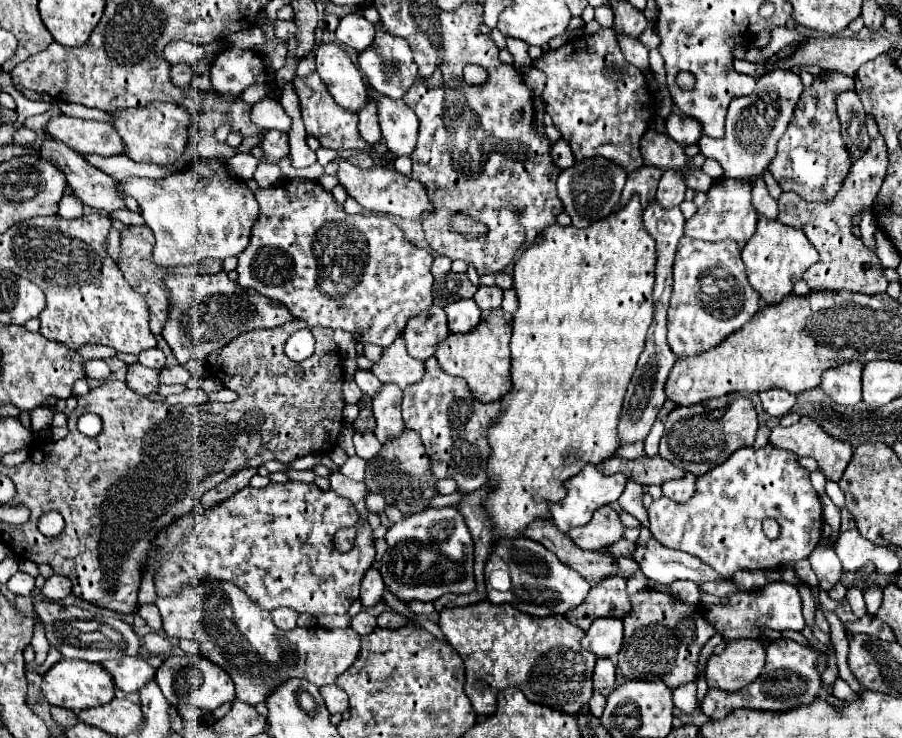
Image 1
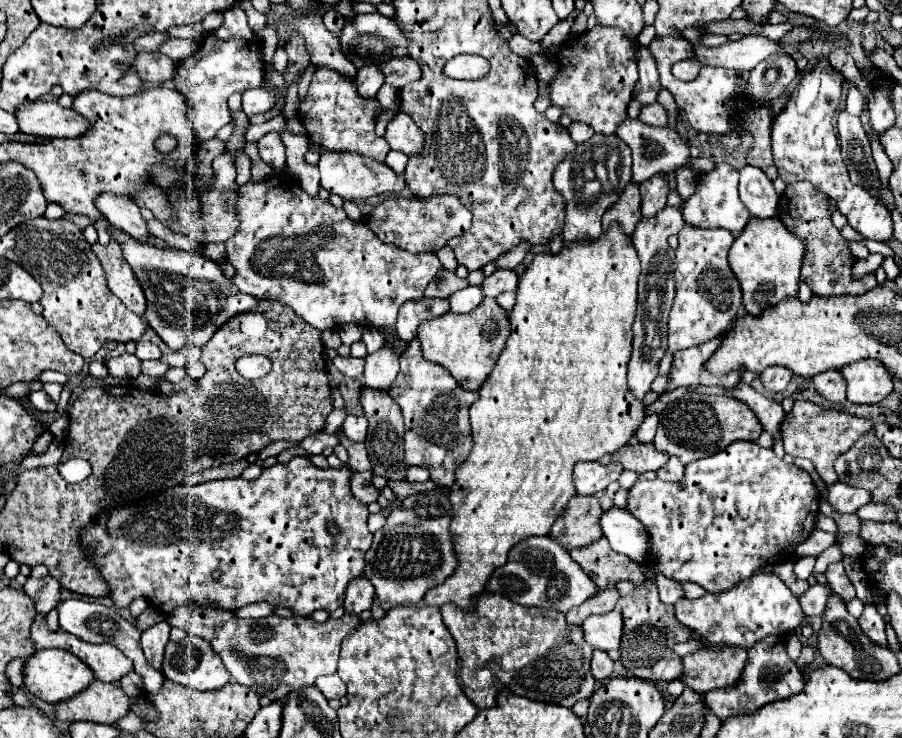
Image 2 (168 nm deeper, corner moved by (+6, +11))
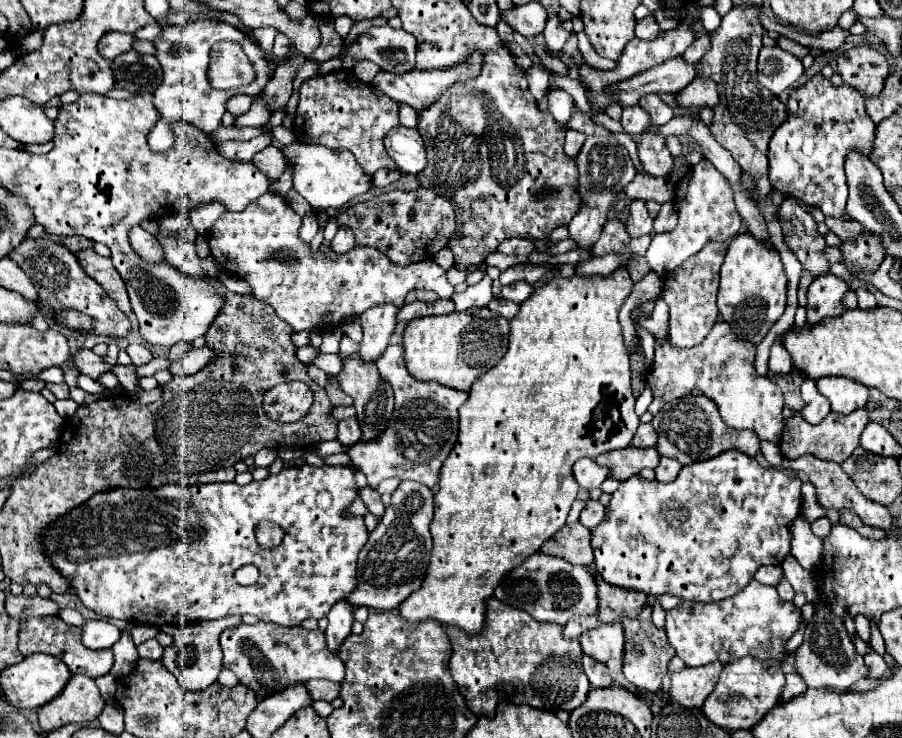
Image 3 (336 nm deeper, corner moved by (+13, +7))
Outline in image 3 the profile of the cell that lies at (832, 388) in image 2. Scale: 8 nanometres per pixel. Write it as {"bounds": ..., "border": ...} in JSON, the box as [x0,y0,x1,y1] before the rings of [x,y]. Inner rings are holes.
{"bounds":[802,378,830,424],"border":[[[806,378],[802,382],[802,400],[806,402],[806,406],[802,408],[802,416],[810,424],[818,424],[830,412],[828,400],[824,400],[824,396],[820,396],[820,392],[816,388],[816,382],[810,380],[810,378]]]}

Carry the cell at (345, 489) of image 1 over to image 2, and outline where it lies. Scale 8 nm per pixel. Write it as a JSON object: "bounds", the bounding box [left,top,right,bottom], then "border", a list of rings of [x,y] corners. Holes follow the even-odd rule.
{"bounds":[351,472,381,504],"border":[[[355,472],[353,478],[351,478],[351,490],[353,490],[353,496],[357,500],[361,500],[363,504],[371,504],[371,502],[377,502],[381,492],[371,484],[371,472]]]}

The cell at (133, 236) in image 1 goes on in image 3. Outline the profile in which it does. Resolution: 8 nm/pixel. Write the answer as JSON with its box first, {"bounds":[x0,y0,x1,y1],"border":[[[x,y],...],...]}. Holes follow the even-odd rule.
{"bounds":[76,248,132,314],"border":[[[94,248],[80,250],[76,256],[78,256],[82,268],[88,272],[88,276],[94,278],[104,288],[104,292],[116,302],[116,306],[124,314],[130,314],[132,306],[130,306],[130,300],[128,300],[128,292],[124,288],[124,282],[122,282],[120,274],[116,272],[112,260],[104,258],[104,256],[98,256],[94,252]]]}

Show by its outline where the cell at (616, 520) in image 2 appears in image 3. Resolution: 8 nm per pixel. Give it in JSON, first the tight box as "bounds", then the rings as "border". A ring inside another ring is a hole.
{"bounds":[580,500,606,530],"border":[[[590,500],[588,506],[580,514],[580,522],[588,530],[592,530],[592,528],[596,528],[596,524],[600,524],[600,520],[604,520],[604,514],[606,514],[606,508],[598,500]]]}

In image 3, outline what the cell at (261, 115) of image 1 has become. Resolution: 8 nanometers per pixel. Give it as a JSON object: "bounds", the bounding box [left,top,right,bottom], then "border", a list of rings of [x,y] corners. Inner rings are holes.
{"bounds":[228,94,252,116],"border":[[[238,94],[234,98],[228,100],[228,112],[232,112],[234,116],[242,116],[244,112],[248,112],[252,104],[252,98],[250,96],[244,96],[244,94]]]}

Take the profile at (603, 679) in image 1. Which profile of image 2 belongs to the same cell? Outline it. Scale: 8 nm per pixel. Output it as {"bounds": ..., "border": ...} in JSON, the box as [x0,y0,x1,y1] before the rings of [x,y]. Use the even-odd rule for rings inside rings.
{"bounds":[591,650,613,680],"border":[[[593,650],[591,672],[593,672],[595,680],[605,680],[605,678],[609,678],[613,674],[613,660],[607,656],[607,652]]]}

